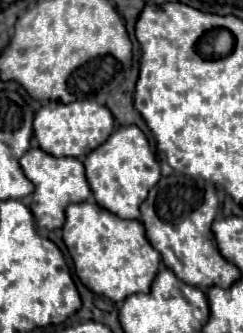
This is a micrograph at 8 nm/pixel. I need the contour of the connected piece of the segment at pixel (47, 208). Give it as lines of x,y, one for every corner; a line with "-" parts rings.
32,147
26,151
26,155
20,159
24,175
34,183
34,193
30,199
30,209
36,217
36,225
40,229
60,229
66,221
66,207
70,203
84,203
92,195
90,185
86,181
84,165
80,159
72,157
54,157
40,147

